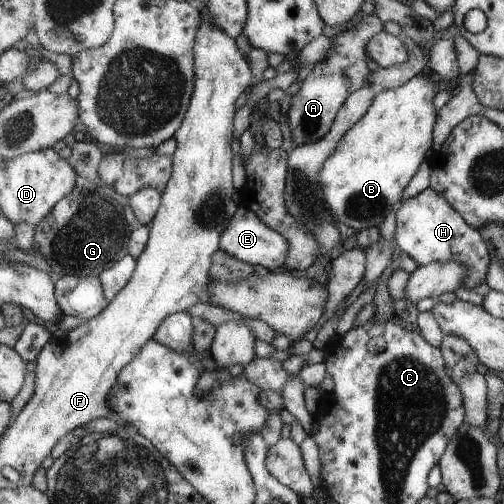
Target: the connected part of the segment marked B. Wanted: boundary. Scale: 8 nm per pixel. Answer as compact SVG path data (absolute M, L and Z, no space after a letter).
M415 75L401 86L392 89L379 89L373 97L367 112L357 120L340 141L336 149L324 160L319 172L319 180L323 187L326 205L333 211L337 222L351 226L356 232L361 228L379 227L393 204L401 198L403 188L407 186L409 178L415 174L417 166L423 162L427 148L431 144L431 130L434 129L433 120L433 82L425 76Z

